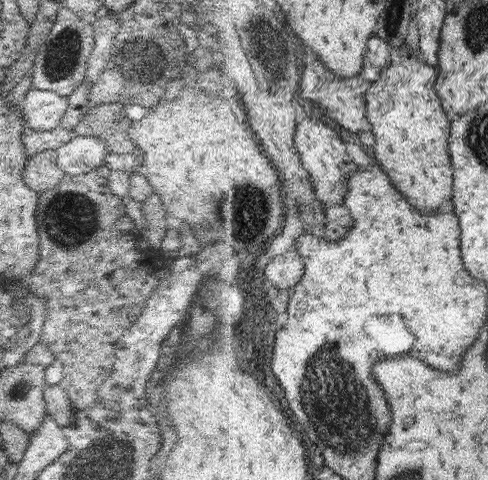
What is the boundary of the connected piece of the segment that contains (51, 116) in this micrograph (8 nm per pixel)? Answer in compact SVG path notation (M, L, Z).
M32 90L24 99L22 116L34 130L52 130L68 108L68 99L48 90Z

